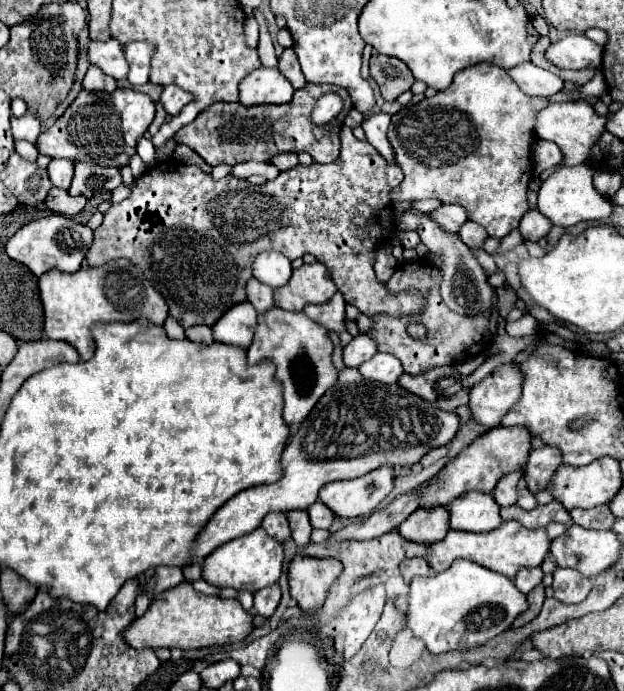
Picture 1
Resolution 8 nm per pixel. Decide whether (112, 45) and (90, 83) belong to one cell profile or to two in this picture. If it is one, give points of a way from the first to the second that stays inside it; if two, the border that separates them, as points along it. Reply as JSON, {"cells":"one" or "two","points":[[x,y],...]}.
{"cells":"two","points":[[90,65],[95,65],[96,67],[99,67],[106,75],[109,75],[110,77],[113,77],[117,80]]}

